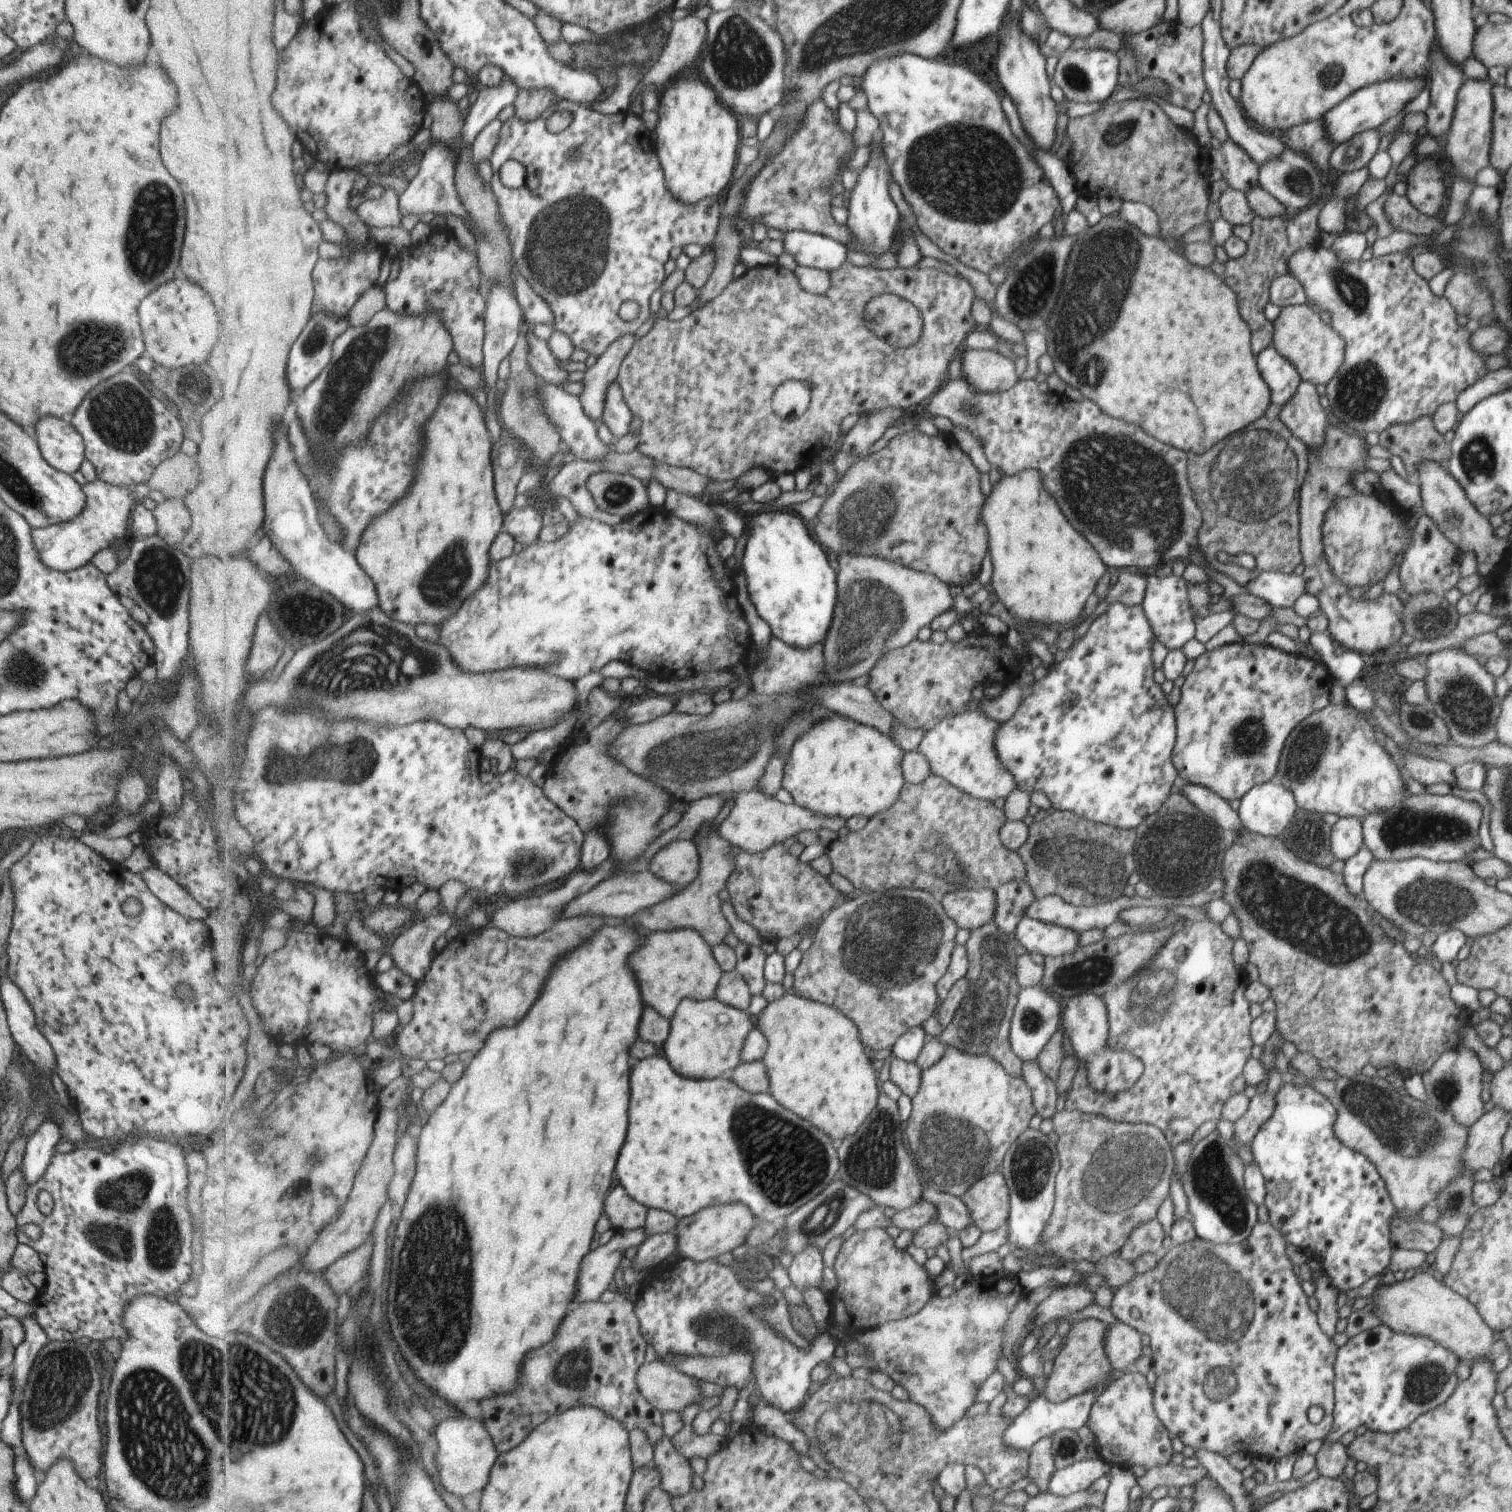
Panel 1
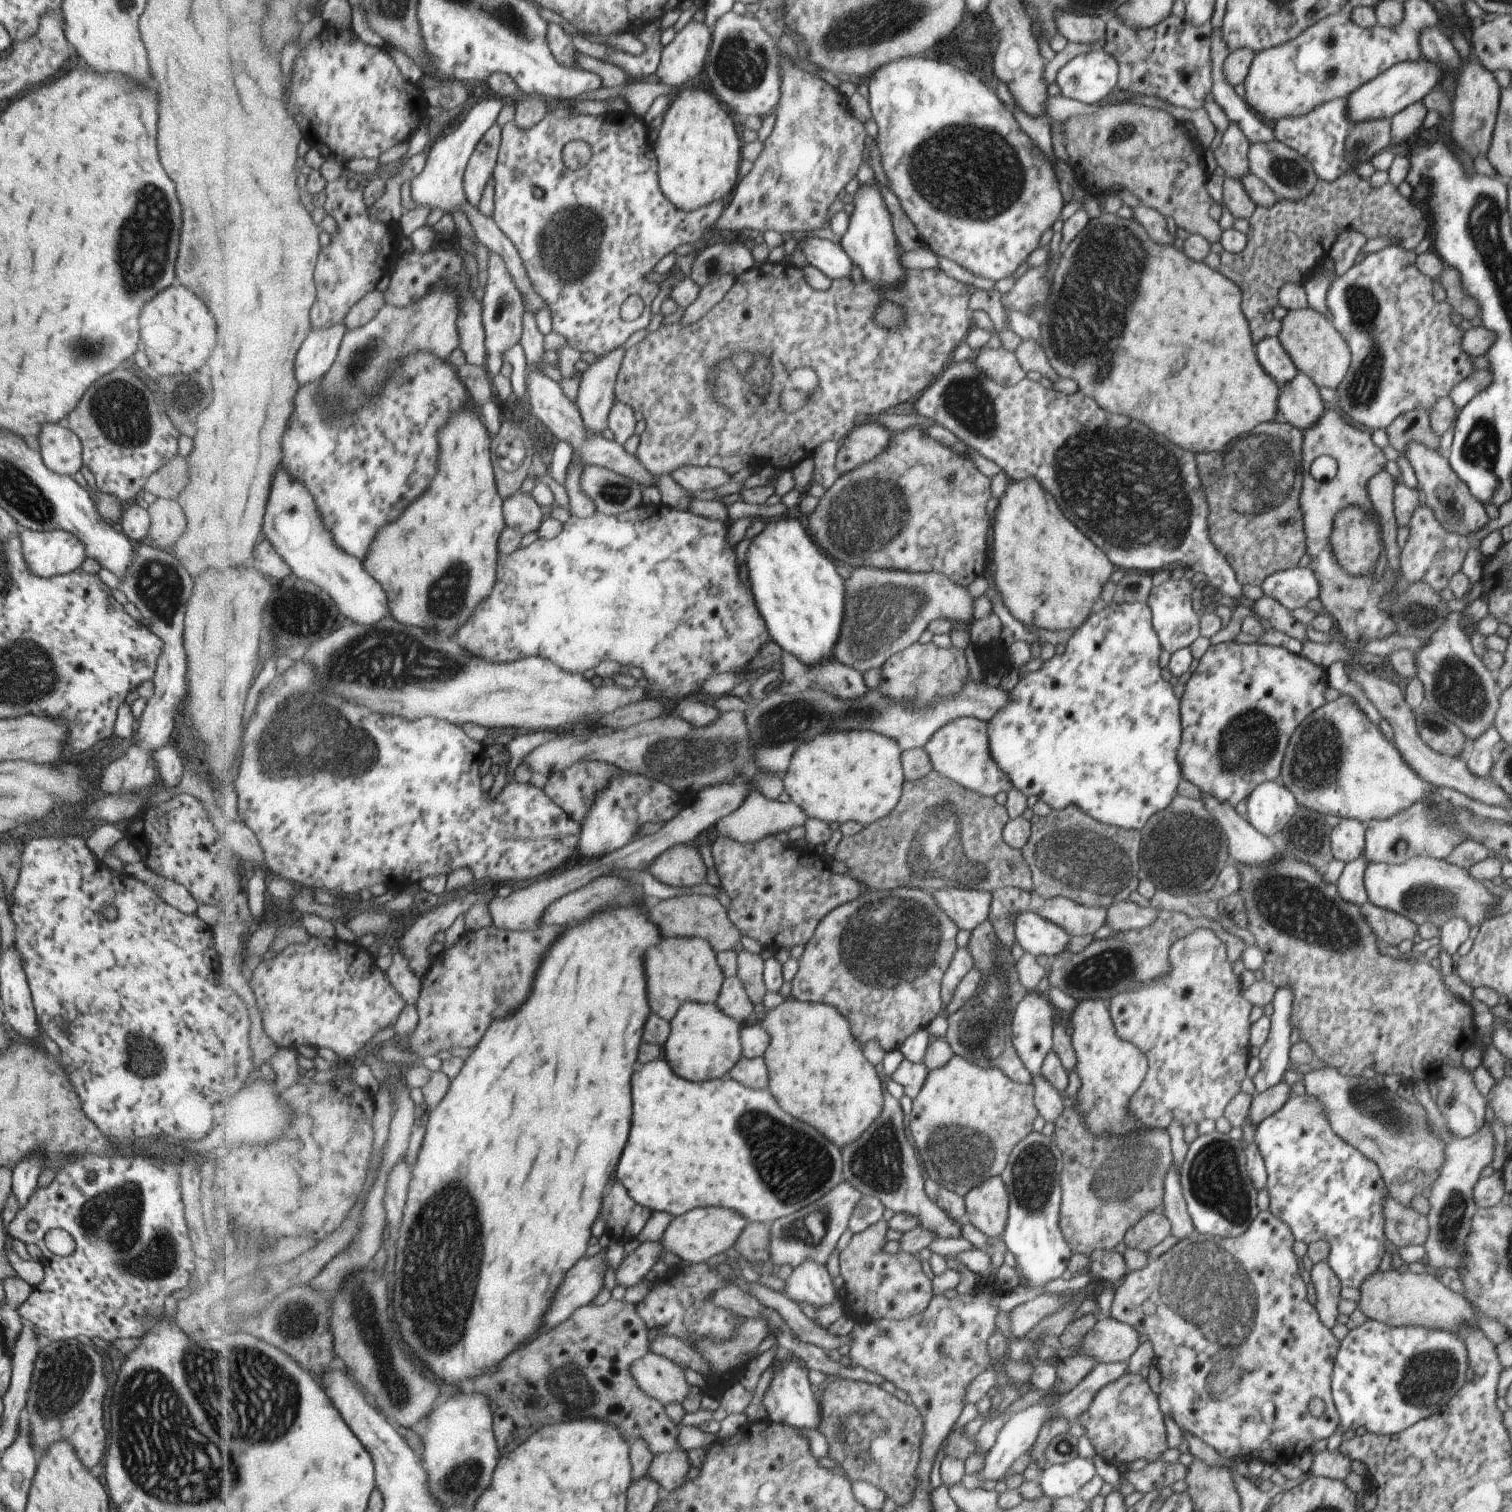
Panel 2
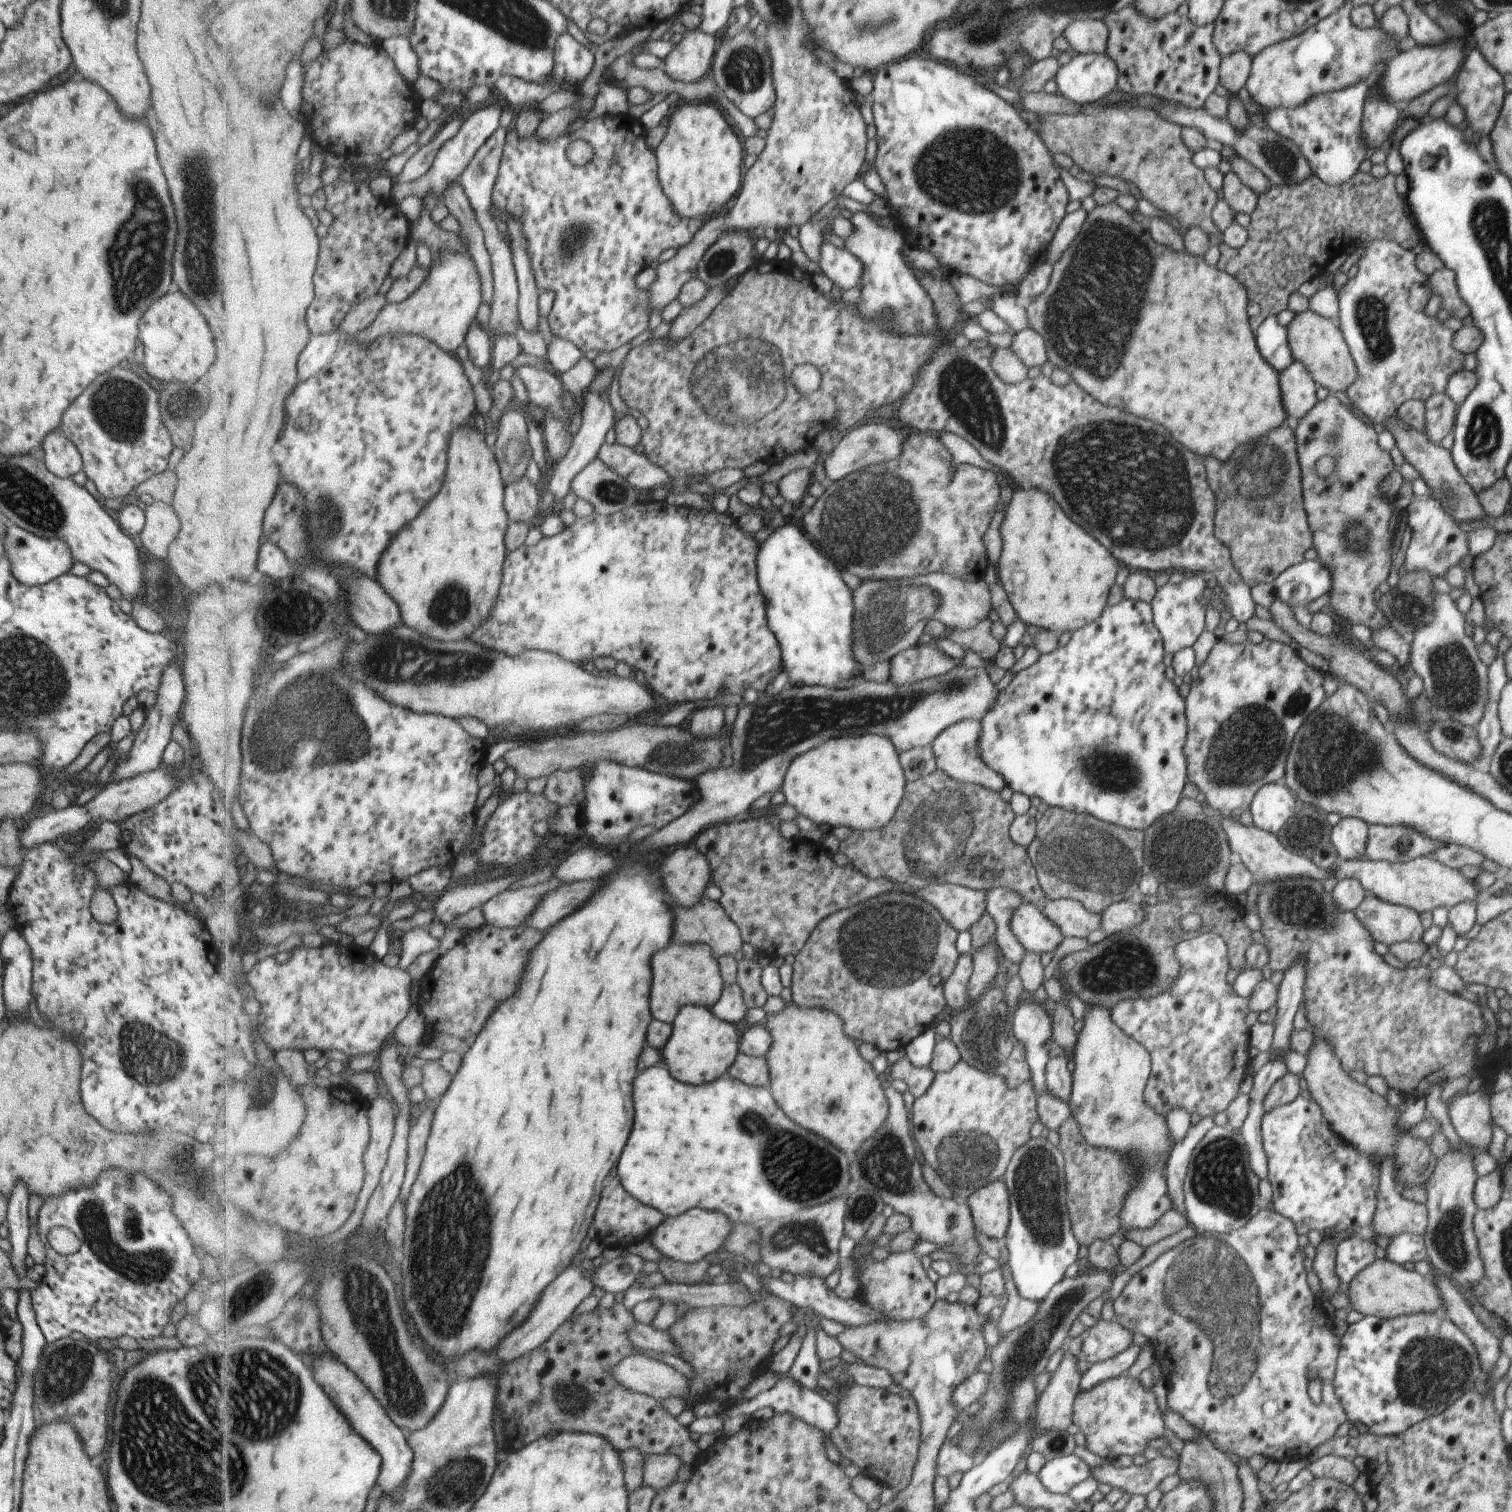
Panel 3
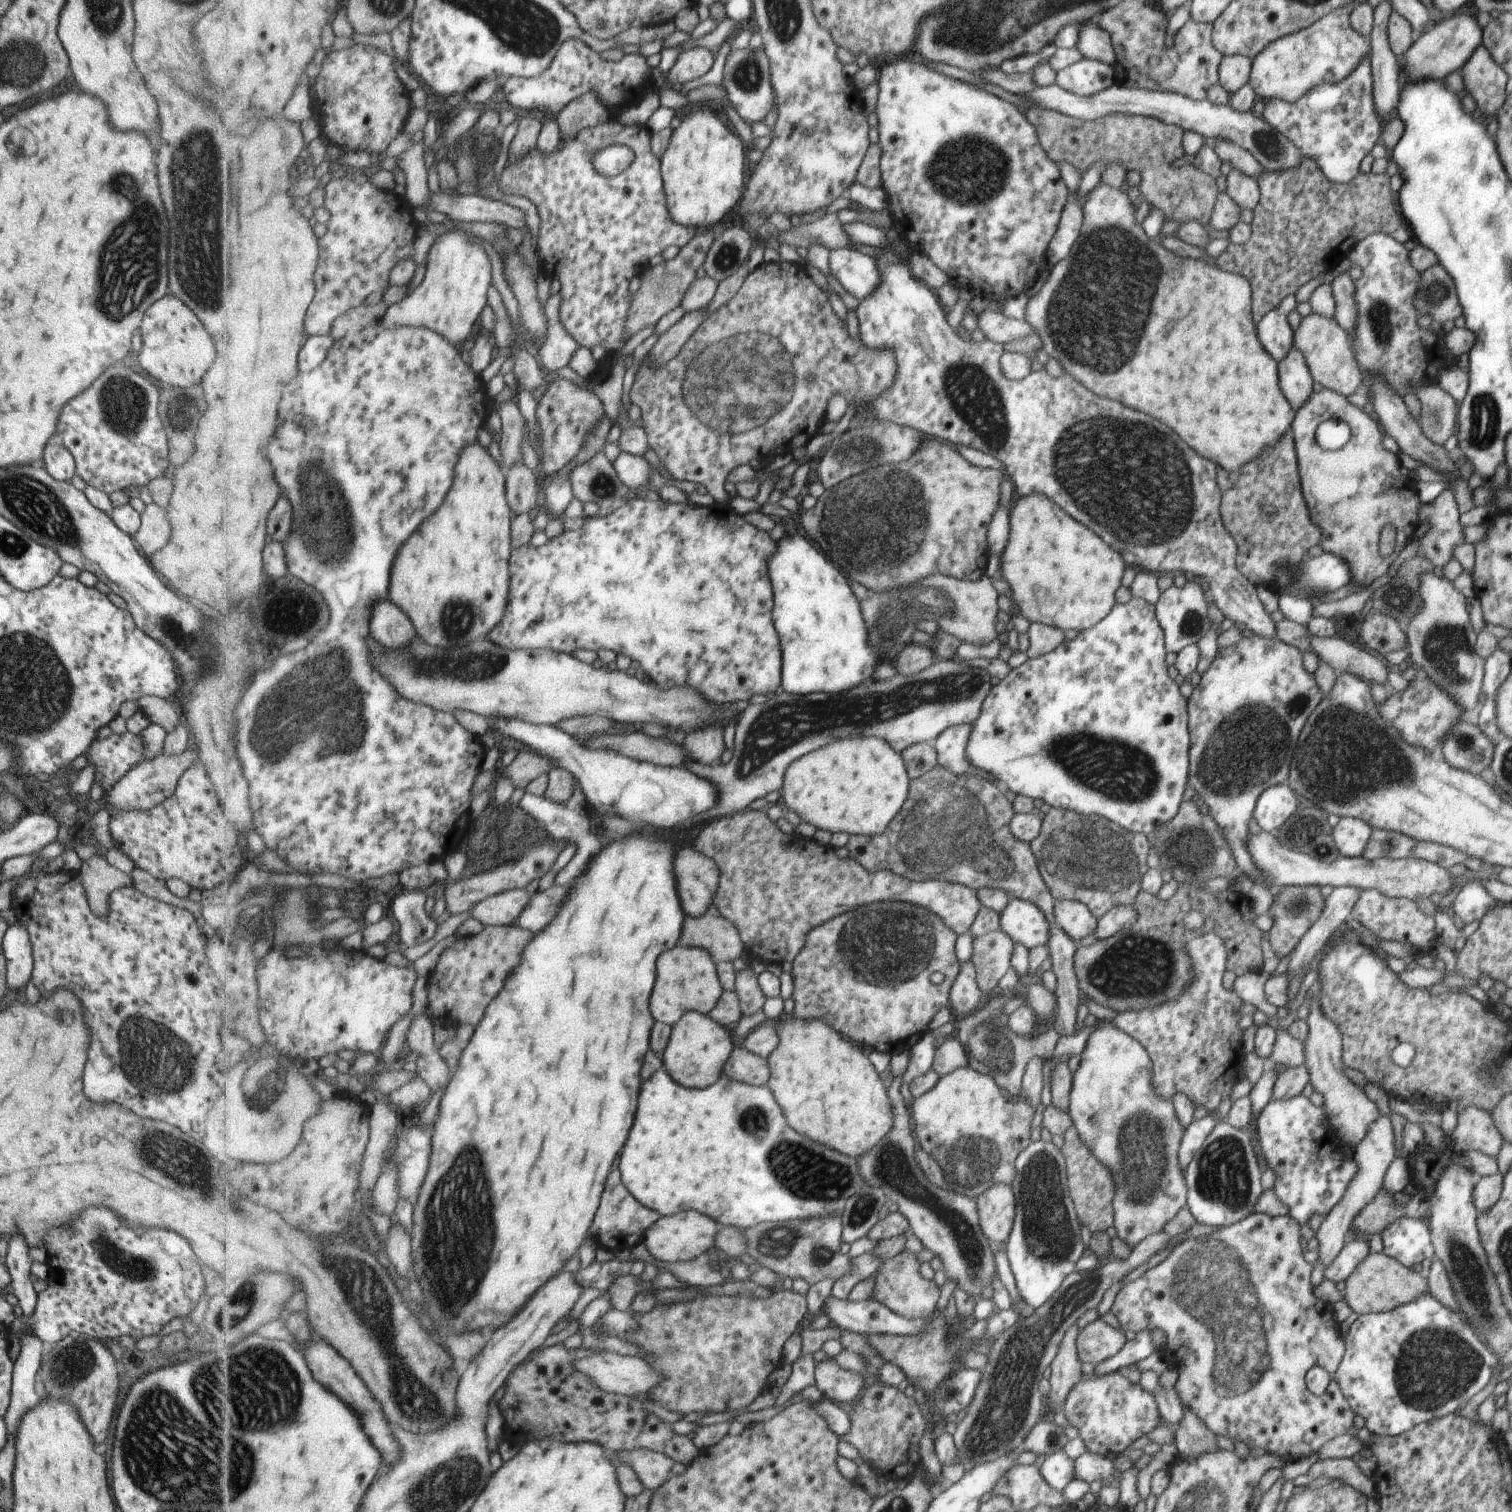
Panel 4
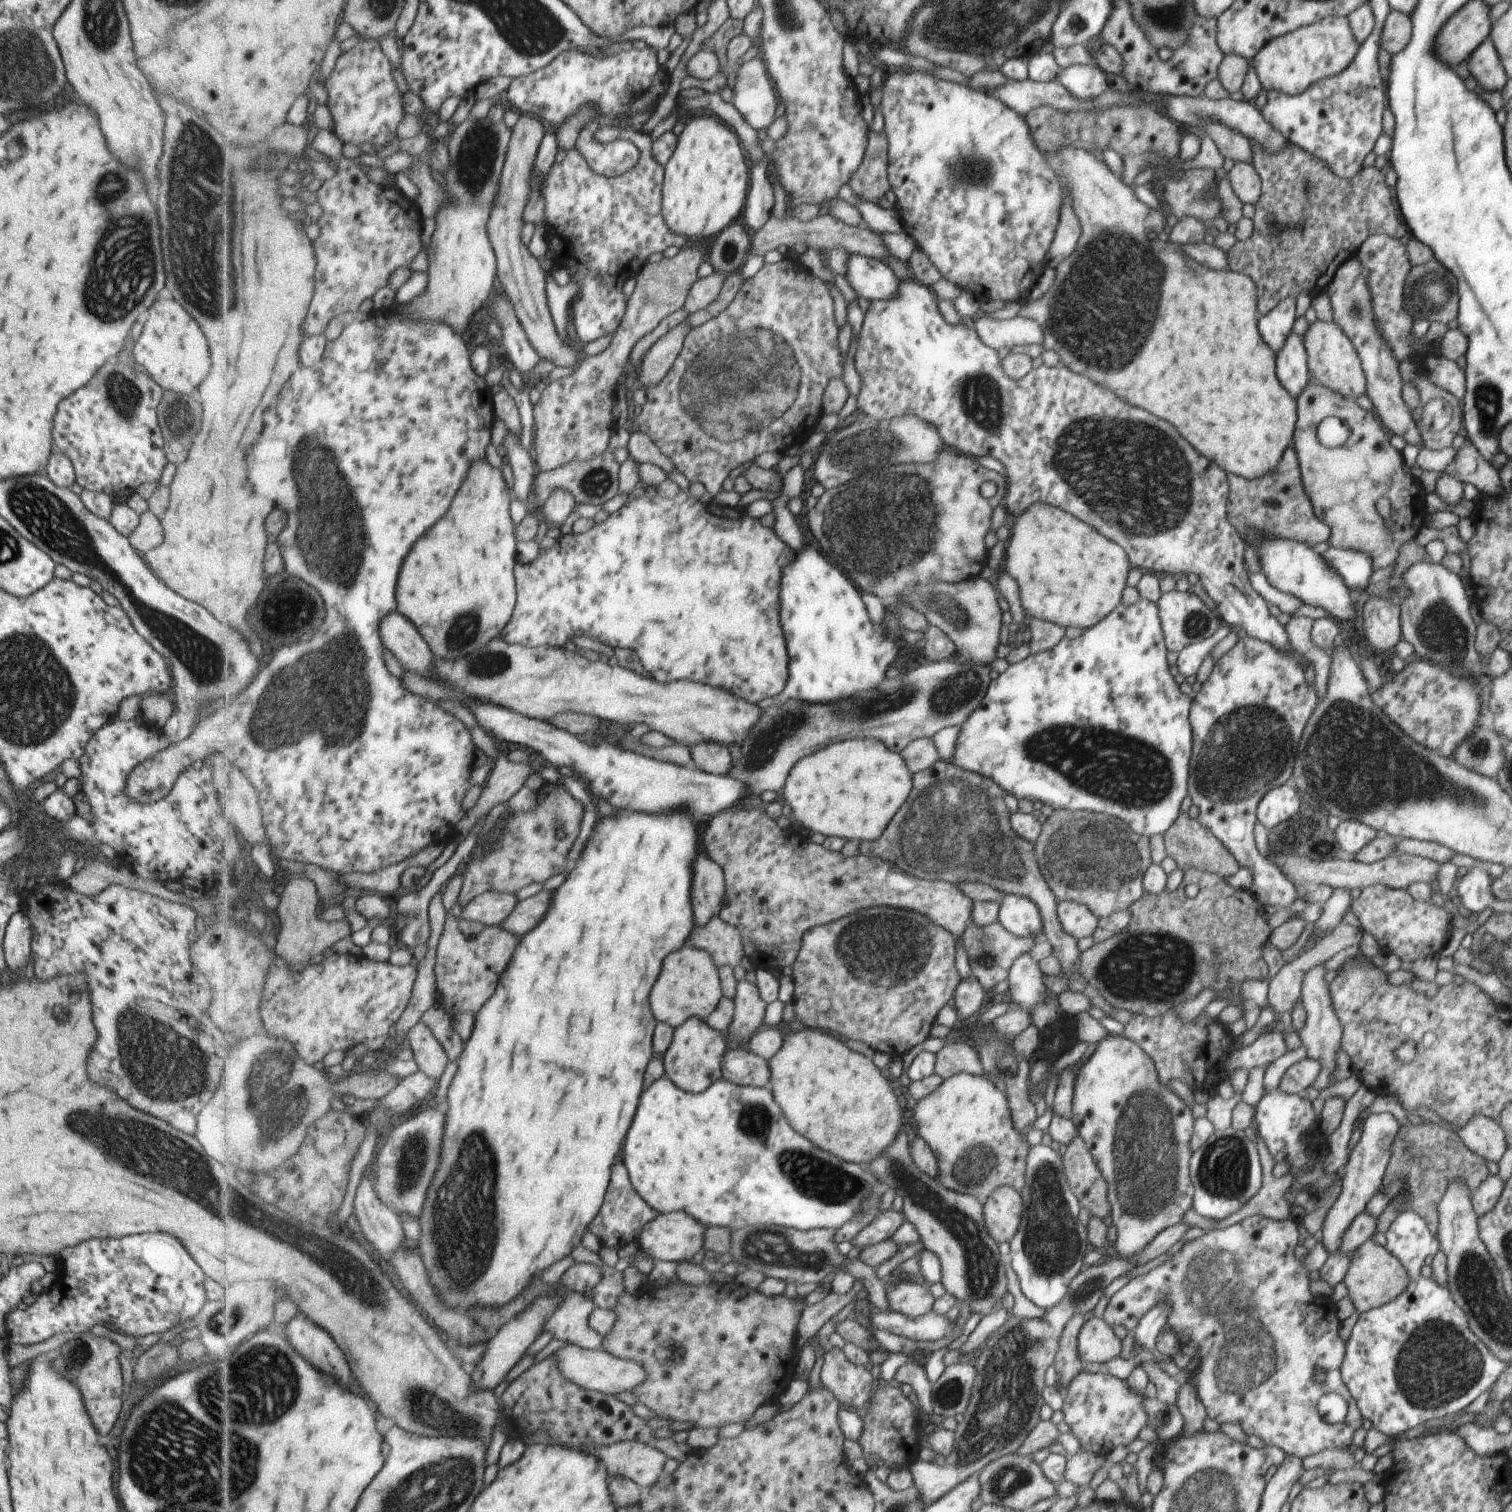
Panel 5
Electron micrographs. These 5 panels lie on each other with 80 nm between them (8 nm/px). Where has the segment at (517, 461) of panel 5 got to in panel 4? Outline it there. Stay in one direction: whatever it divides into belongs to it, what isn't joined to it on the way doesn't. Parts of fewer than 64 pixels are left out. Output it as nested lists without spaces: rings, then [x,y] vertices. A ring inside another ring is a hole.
[[[518,463],[507,475],[508,501],[515,516],[531,512],[539,502],[540,480],[524,463]]]

